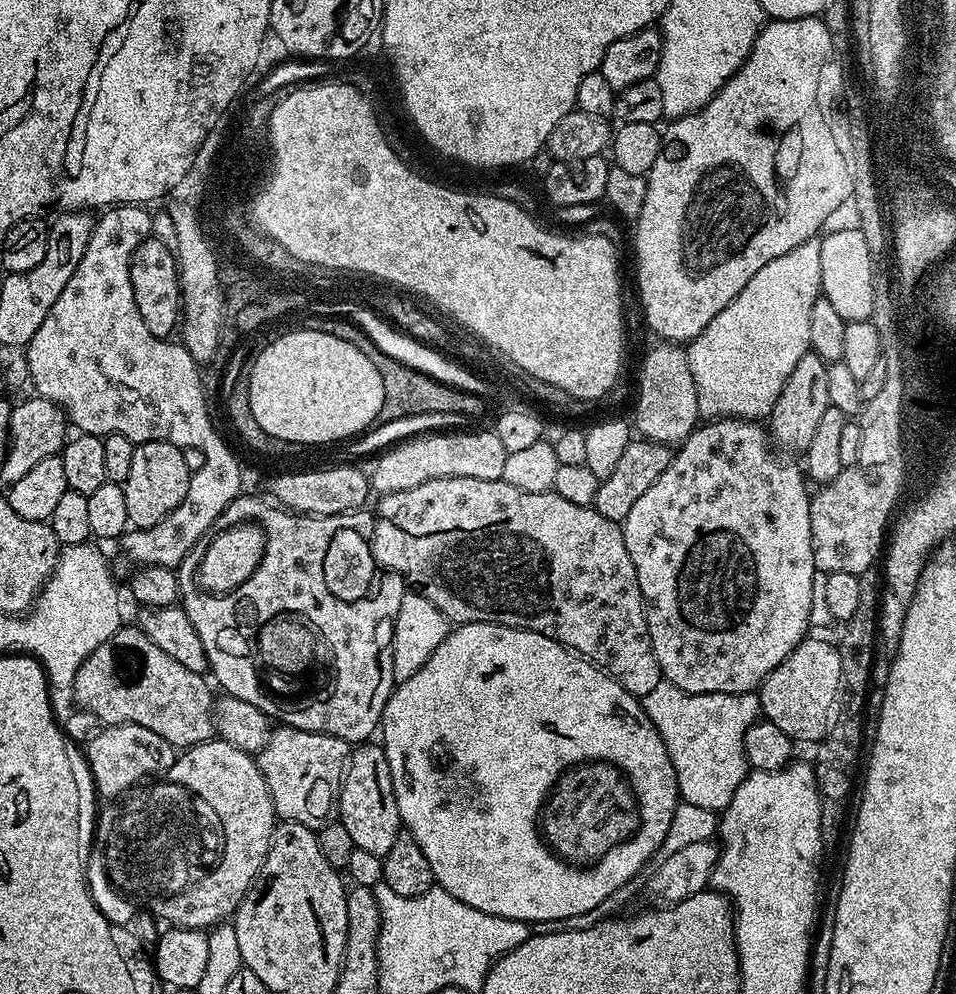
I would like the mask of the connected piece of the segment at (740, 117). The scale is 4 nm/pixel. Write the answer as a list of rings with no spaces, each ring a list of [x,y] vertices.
[[[807,16],[806,18],[794,18],[793,20],[774,20],[769,19],[764,27],[760,29],[758,38],[754,42],[754,46],[750,50],[750,54],[744,57],[744,64],[741,68],[737,68],[735,72],[731,73],[726,83],[720,85],[720,91],[716,96],[710,100],[708,105],[700,108],[697,112],[691,112],[685,116],[677,116],[671,121],[672,124],[662,132],[663,143],[660,145],[660,153],[658,158],[654,158],[654,166],[649,170],[646,177],[648,185],[646,186],[646,198],[642,202],[642,210],[639,216],[634,221],[636,227],[636,284],[640,287],[640,304],[644,307],[644,316],[648,319],[648,324],[654,331],[660,335],[659,339],[664,342],[691,342],[694,338],[698,338],[698,334],[702,334],[702,330],[706,326],[710,326],[710,322],[714,322],[714,318],[722,310],[726,310],[726,306],[730,306],[730,302],[734,302],[734,298],[738,298],[738,294],[746,286],[746,282],[750,282],[754,278],[754,274],[758,274],[762,270],[762,266],[766,266],[770,262],[774,262],[774,258],[782,258],[786,254],[790,254],[790,250],[800,248],[802,242],[813,239],[817,235],[816,231],[839,210],[845,203],[846,205],[851,201],[852,190],[850,182],[850,173],[845,165],[845,159],[842,158],[842,153],[835,145],[834,138],[830,134],[830,126],[826,126],[823,121],[822,114],[819,112],[819,106],[816,99],[818,98],[818,86],[822,79],[821,72],[826,61],[829,59],[830,53],[833,51],[832,36],[830,30],[824,24],[820,16]]]

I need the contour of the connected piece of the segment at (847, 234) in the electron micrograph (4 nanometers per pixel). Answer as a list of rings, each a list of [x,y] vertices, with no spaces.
[[[856,226],[840,228],[820,240],[822,250],[822,282],[820,291],[823,299],[833,304],[834,310],[842,314],[844,321],[869,319],[873,309],[874,293],[870,282],[869,247]]]

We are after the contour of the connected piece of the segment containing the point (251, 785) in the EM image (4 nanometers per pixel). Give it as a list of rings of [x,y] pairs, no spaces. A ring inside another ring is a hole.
[[[213,738],[199,745],[196,754],[197,756],[188,764],[186,787],[199,803],[216,808],[216,812],[220,812],[220,820],[224,820],[224,828],[228,828],[228,856],[224,856],[224,864],[220,864],[220,868],[214,869],[216,876],[208,876],[208,884],[200,888],[200,896],[196,896],[196,908],[200,908],[200,912],[196,912],[192,920],[188,920],[188,928],[208,930],[227,921],[235,913],[242,898],[260,875],[260,868],[264,865],[278,817],[274,810],[274,802],[270,798],[270,790],[266,786],[266,778],[262,778],[262,770],[256,765],[253,753],[230,746],[222,739]]]

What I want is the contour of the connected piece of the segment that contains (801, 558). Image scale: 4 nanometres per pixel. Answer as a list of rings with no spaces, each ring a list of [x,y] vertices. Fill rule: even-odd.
[[[727,418],[709,419],[693,428],[687,440],[675,449],[670,466],[658,474],[654,486],[650,486],[650,490],[634,502],[630,514],[626,514],[622,521],[626,550],[630,550],[630,562],[634,562],[638,586],[642,590],[644,613],[648,616],[650,642],[654,646],[656,661],[660,663],[663,679],[688,693],[734,694],[759,689],[761,682],[809,635],[812,595],[818,592],[818,569],[810,534],[810,488],[799,463],[779,460],[772,451],[774,448],[769,433],[759,423]]]

